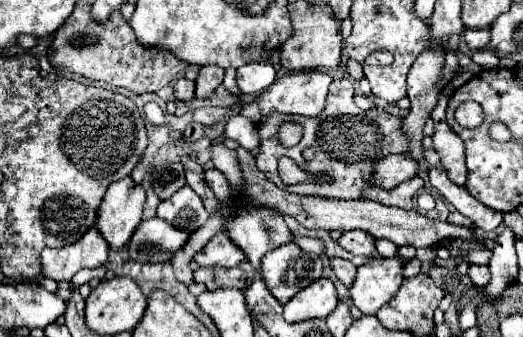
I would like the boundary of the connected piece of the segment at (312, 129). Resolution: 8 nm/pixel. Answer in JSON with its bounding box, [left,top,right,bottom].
[256,79,424,209]

